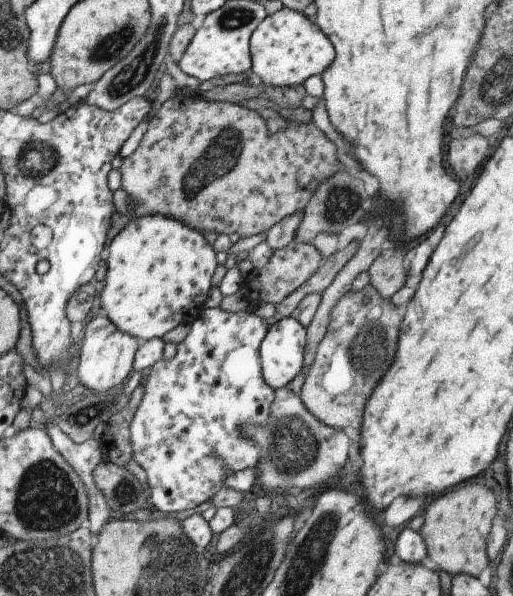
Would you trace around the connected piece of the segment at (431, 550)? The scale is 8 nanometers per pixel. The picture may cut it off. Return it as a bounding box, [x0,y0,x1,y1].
[420,482,496,578]

